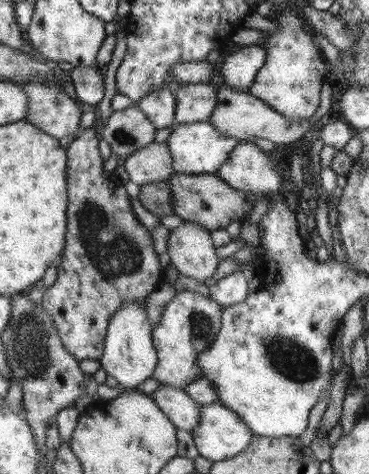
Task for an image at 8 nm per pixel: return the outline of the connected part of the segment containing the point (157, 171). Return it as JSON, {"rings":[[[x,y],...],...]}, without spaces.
{"rings":[[[153,142],[132,152],[130,156],[124,158],[124,168],[128,172],[130,180],[134,184],[144,186],[156,181],[168,181],[168,178],[174,174],[172,169],[172,153],[168,150],[168,143]]]}

